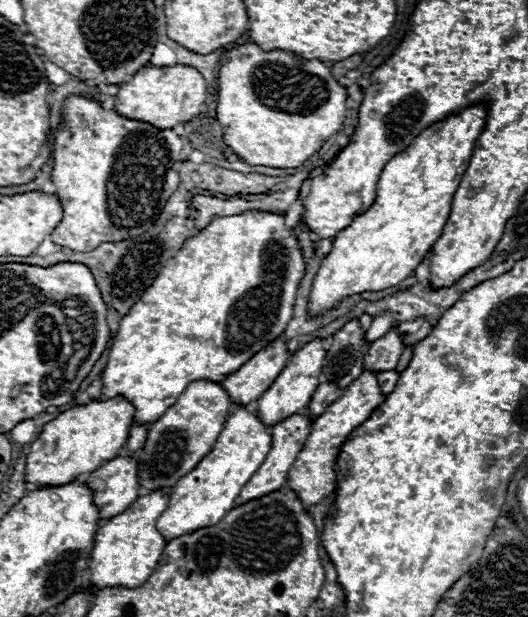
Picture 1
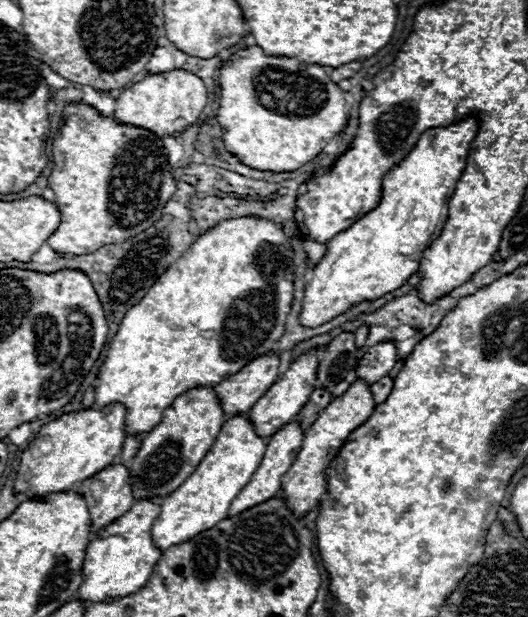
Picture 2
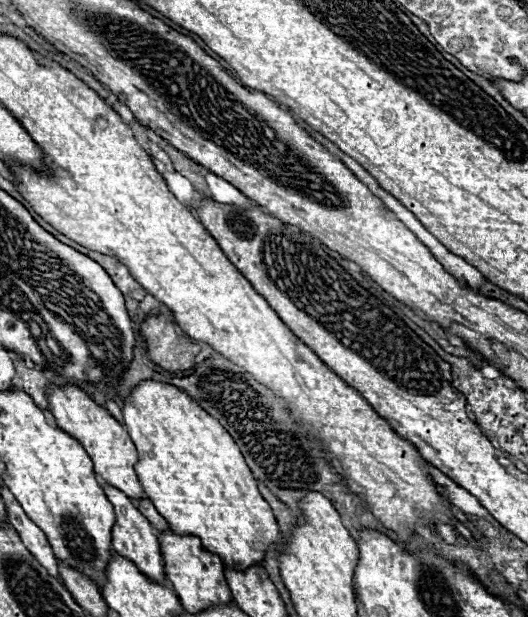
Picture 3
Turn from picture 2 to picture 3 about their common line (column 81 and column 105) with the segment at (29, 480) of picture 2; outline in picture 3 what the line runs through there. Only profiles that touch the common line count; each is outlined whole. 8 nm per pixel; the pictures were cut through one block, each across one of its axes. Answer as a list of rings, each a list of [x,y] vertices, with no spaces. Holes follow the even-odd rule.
[[[66,384],[62,388],[48,386],[48,400],[50,400],[52,414],[58,422],[58,426],[66,434],[74,436],[84,446],[88,456],[92,458],[94,472],[100,474],[100,478],[104,478],[110,486],[116,486],[118,490],[122,490],[128,498],[142,500],[146,494],[134,472],[134,464],[138,462],[136,448],[134,448],[130,436],[126,434],[126,430],[122,428],[122,424],[116,422],[102,406],[98,406],[94,400],[90,400],[78,386],[72,386],[72,384]]]

